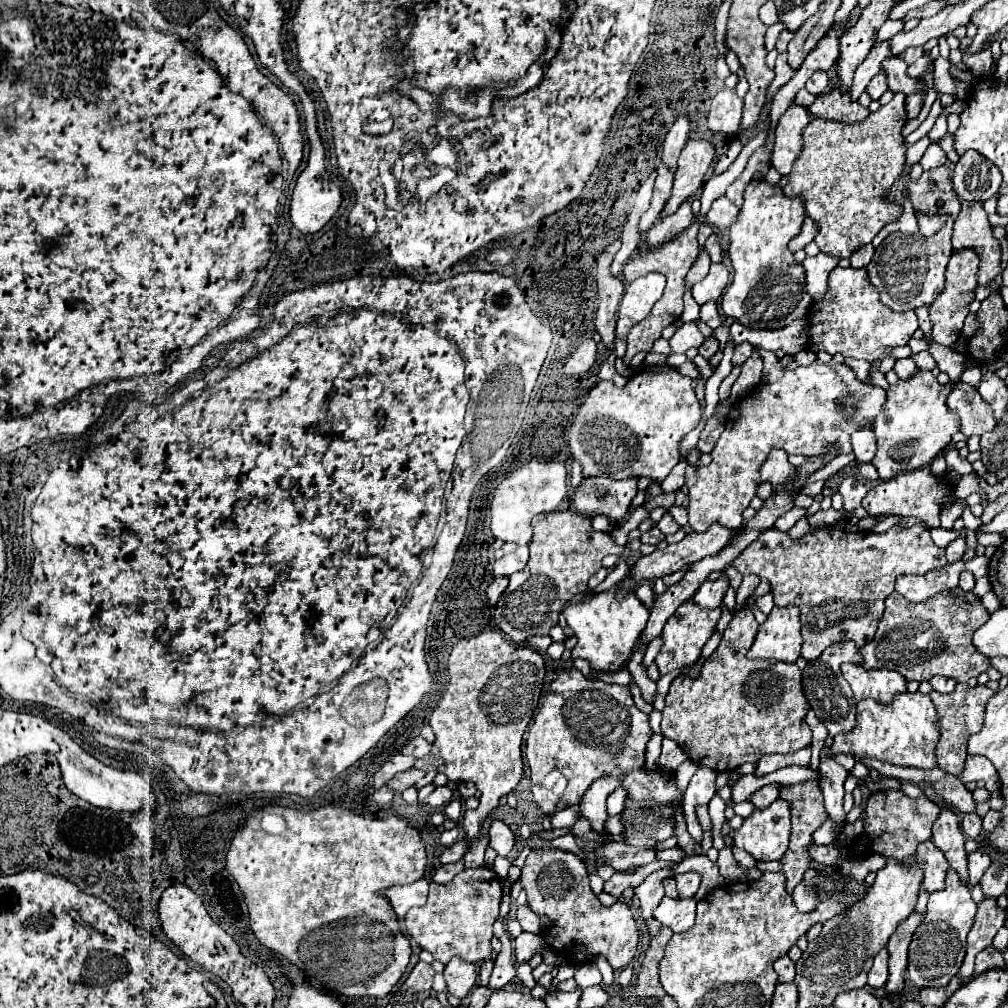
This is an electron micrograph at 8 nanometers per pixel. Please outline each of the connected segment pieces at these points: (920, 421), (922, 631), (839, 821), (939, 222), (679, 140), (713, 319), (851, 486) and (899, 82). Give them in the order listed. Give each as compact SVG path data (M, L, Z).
M917 369L909 379L899 379L887 391L887 403L875 417L873 431L877 437L877 455L873 465L883 481L899 473L927 467L943 449L951 445L953 435L959 431L959 417L947 407L951 383L941 385L931 371Z
M897 591L887 597L885 613L871 643L859 649L865 669L895 669L907 681L925 681L935 675L951 677L957 683L967 683L971 677L987 671L989 659L981 655L971 639L973 633L987 623L989 611L971 591L943 591L923 603L911 603Z
M825 757L821 759L819 765L819 773L821 773L821 791L825 797L825 809L829 813L829 819L835 821L835 825L843 825L845 823L845 811L843 811L843 781L847 777L847 771L835 763L833 757Z
M917 213L921 235L925 235L925 237L935 235L935 231L939 231L939 227L943 227L943 219L947 219L947 215L919 215Z
M681 115L673 123L673 127L669 129L665 143L663 143L663 163L667 163L669 171L673 171L673 173L675 173L675 167L677 167L679 153L685 147L687 139L689 139L689 119L685 115Z
M705 303L705 305L701 305L701 313L699 313L699 319L703 321L703 323L707 323L711 329L717 329L723 321L721 321L721 315L719 315L719 311L717 311L717 303Z
M847 477L847 479L843 479L843 483L841 483L841 487L839 487L839 493L841 493L843 499L845 499L843 509L845 509L847 513L851 513L853 509L857 509L857 507L861 505L863 497L867 495L867 487L865 487L861 481L857 481L855 477Z
M891 57L883 63L883 71L887 73L887 83L893 93L919 93L925 95L925 81L907 75L907 63L901 57Z

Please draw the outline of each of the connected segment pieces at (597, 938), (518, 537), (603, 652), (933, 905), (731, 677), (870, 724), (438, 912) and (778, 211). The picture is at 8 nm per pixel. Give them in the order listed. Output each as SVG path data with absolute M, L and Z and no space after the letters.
M533 849L521 871L521 885L529 897L529 907L533 909L533 913L551 919L551 927L545 931L545 941L555 951L563 953L573 949L575 945L583 945L581 951L569 951L573 953L567 955L567 961L571 965L587 963L597 953L605 955L615 971L629 965L637 951L639 937L633 911L620 900L610 907L603 907L597 895L591 891L589 871L577 855L561 849Z
M529 461L523 467L509 473L507 479L495 489L491 501L491 533L501 541L513 541L517 545L529 543L531 519L539 513L549 513L559 507L567 495L567 469L559 461Z
M613 585L601 593L589 591L581 601L565 605L563 615L567 625L577 635L577 647L571 652L572 660L587 659L597 671L617 671L631 657L631 649L637 643L637 637L645 629L649 609L637 599L633 591L627 591L621 601L617 599L617 593L619 585Z
M947 871L945 889L933 891L927 903L927 915L923 923L915 929L913 941L909 945L909 967L907 981L917 987L945 987L959 971L965 957L965 937L973 925L977 903L971 899L971 889L961 883L955 871Z
M761 579L761 583L755 587L751 597L743 603L741 611L733 615L731 623L727 625L723 639L715 653L703 663L701 675L697 679L689 677L677 677L669 693L665 697L665 709L663 709L663 721L661 721L661 733L673 741L679 743L679 747L689 755L689 759L697 765L709 767L713 771L731 771L743 763L755 763L763 755L771 753L795 753L811 743L811 729L803 723L805 713L809 711L809 703L801 691L801 671L795 663L779 663L779 661L761 661L753 659L749 661L745 655L753 645L753 639L757 635L759 623L753 615L753 603L751 599L759 599L765 593L769 593L769 581Z
M919 691L899 693L893 703L881 705L873 699L857 703L857 723L849 733L833 737L833 753L851 753L855 761L879 759L901 767L935 767L935 747L939 741L937 713L929 695Z
M475 867L461 871L451 883L439 885L431 881L429 899L423 907L415 907L405 915L407 935L427 949L437 961L447 963L451 957L461 957L467 963L483 961L491 955L493 923L499 915L501 889L499 879L489 867Z
M753 179L745 193L745 203L737 221L731 225L729 257L733 263L733 283L721 299L721 309L727 317L753 327L775 329L803 317L813 299L805 289L805 271L797 265L787 243L801 231L805 219L805 203L801 197L783 195L779 185Z

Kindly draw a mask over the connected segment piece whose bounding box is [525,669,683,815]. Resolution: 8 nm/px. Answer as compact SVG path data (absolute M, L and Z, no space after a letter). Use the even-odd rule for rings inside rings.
M567 671L561 673L547 689L545 701L535 715L529 737L525 745L525 757L531 771L531 793L533 801L539 805L539 809L547 815L561 811L565 807L577 805L583 793L591 787L591 783L605 775L615 775L621 779L621 785L627 789L629 801L657 801L657 803L673 803L683 797L675 783L675 773L663 771L663 769L647 769L645 767L645 745L649 741L651 729L649 729L649 717L647 713L639 711L633 703L633 697L627 687L611 685L603 681L591 681L579 671Z

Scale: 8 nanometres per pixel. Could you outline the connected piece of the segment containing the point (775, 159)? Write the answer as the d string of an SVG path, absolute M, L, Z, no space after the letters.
M791 105L779 119L775 131L775 147L771 153L771 165L781 173L787 175L803 149L803 127L811 121L811 113L807 107Z

